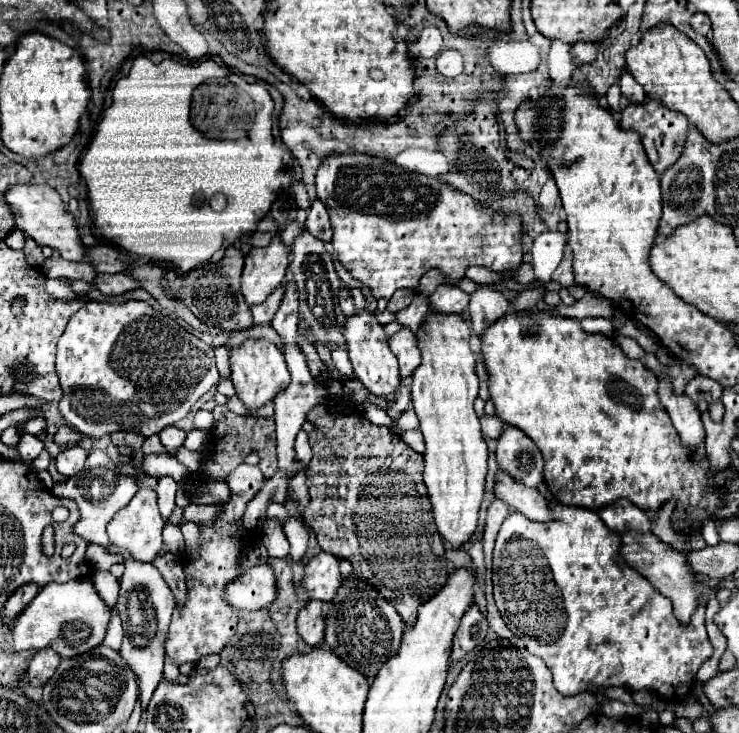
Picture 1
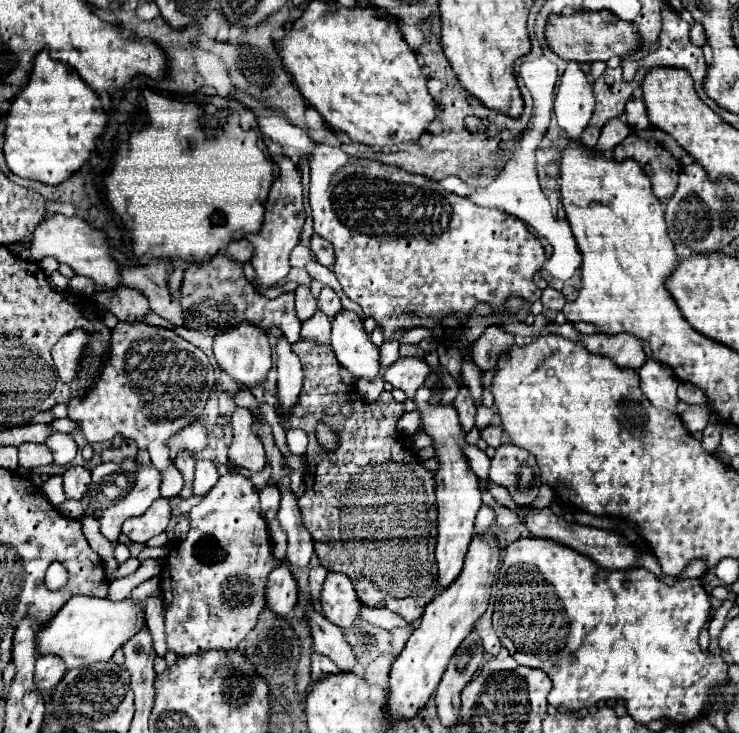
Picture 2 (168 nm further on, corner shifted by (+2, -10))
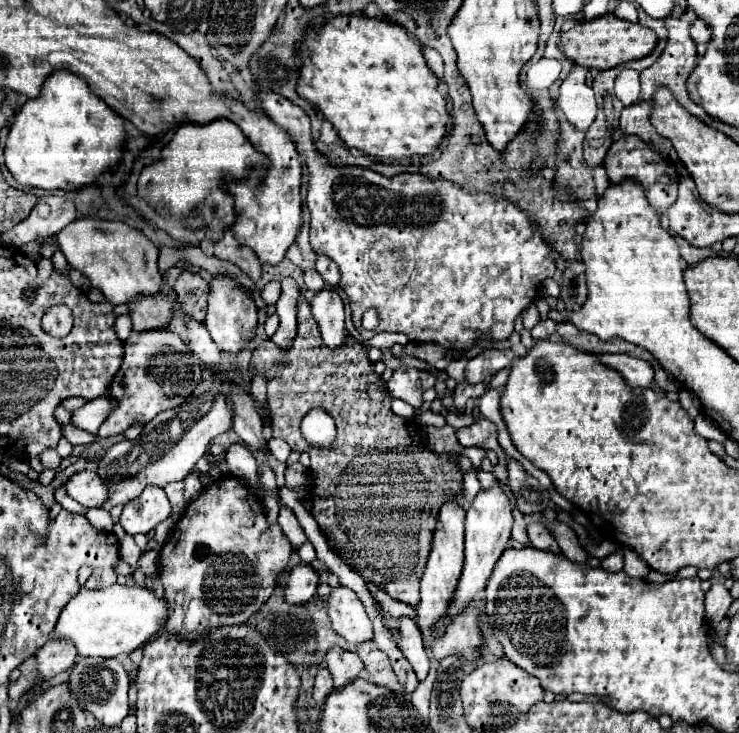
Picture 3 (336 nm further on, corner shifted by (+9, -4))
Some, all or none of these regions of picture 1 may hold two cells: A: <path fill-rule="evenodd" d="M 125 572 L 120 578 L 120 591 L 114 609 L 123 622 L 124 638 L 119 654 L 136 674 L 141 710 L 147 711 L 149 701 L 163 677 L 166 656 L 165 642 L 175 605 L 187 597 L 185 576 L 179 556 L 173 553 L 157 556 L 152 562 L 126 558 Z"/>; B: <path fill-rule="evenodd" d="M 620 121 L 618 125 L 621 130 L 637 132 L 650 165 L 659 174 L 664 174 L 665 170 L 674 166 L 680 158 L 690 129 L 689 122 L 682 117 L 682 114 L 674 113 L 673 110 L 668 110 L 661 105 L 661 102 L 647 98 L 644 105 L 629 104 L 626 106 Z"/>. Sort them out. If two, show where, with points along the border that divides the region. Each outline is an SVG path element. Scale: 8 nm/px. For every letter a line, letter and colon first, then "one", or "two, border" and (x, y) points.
A: two, border (151, 563), (172, 591), (176, 604)
B: one

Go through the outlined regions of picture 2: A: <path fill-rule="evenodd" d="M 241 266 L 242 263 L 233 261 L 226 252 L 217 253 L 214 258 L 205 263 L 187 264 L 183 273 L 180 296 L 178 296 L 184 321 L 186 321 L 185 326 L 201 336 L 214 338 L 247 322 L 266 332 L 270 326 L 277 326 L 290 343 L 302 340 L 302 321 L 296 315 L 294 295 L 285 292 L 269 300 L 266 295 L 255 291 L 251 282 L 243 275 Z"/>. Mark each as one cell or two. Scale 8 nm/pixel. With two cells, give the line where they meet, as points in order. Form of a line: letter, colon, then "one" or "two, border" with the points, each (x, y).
A: one

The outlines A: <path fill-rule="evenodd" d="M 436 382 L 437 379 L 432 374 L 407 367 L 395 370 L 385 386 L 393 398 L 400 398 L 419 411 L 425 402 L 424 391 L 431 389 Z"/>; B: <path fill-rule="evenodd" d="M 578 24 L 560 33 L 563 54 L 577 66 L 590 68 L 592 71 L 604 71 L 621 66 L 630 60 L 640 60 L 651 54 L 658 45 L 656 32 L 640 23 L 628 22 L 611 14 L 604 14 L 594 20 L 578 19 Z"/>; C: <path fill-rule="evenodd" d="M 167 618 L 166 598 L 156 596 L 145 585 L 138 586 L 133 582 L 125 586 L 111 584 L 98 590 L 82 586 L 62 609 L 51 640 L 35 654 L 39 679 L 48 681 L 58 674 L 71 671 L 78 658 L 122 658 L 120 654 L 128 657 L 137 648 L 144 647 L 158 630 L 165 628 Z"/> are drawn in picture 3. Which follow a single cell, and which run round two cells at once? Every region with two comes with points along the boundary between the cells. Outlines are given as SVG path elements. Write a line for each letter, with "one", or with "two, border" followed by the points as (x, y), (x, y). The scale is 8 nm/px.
A: one
B: one
C: two, border (51, 639), (64, 638), (69, 640), (75, 648), (78, 657)

